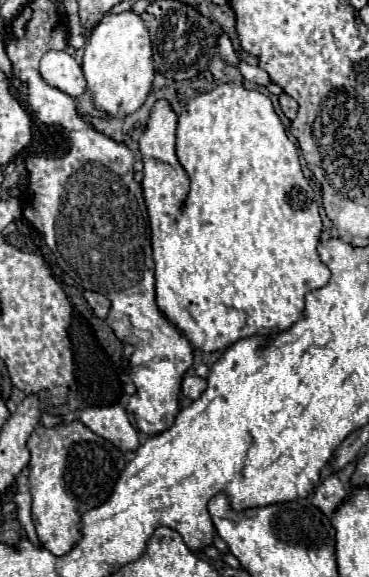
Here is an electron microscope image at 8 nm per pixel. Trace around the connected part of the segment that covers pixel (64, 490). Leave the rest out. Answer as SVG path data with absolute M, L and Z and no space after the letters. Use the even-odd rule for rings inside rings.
M82 423L58 425L54 429L38 425L26 447L30 451L30 493L36 535L44 549L62 557L82 539L82 515L110 497L126 461L122 451Z

